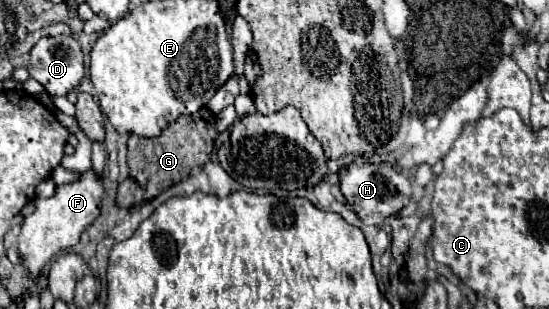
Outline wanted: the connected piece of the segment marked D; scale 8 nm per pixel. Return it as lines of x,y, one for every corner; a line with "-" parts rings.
70,35
44,37
30,51
28,71
48,95
66,95
84,77
80,45

